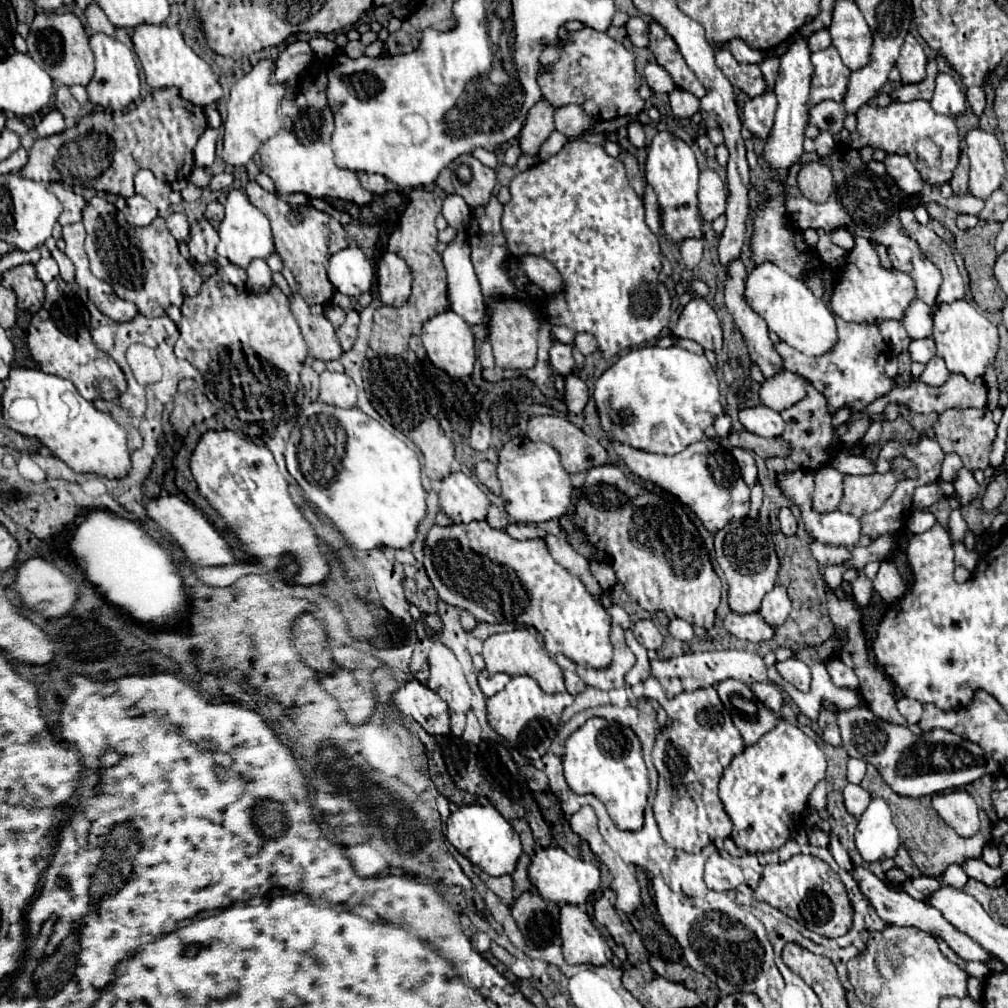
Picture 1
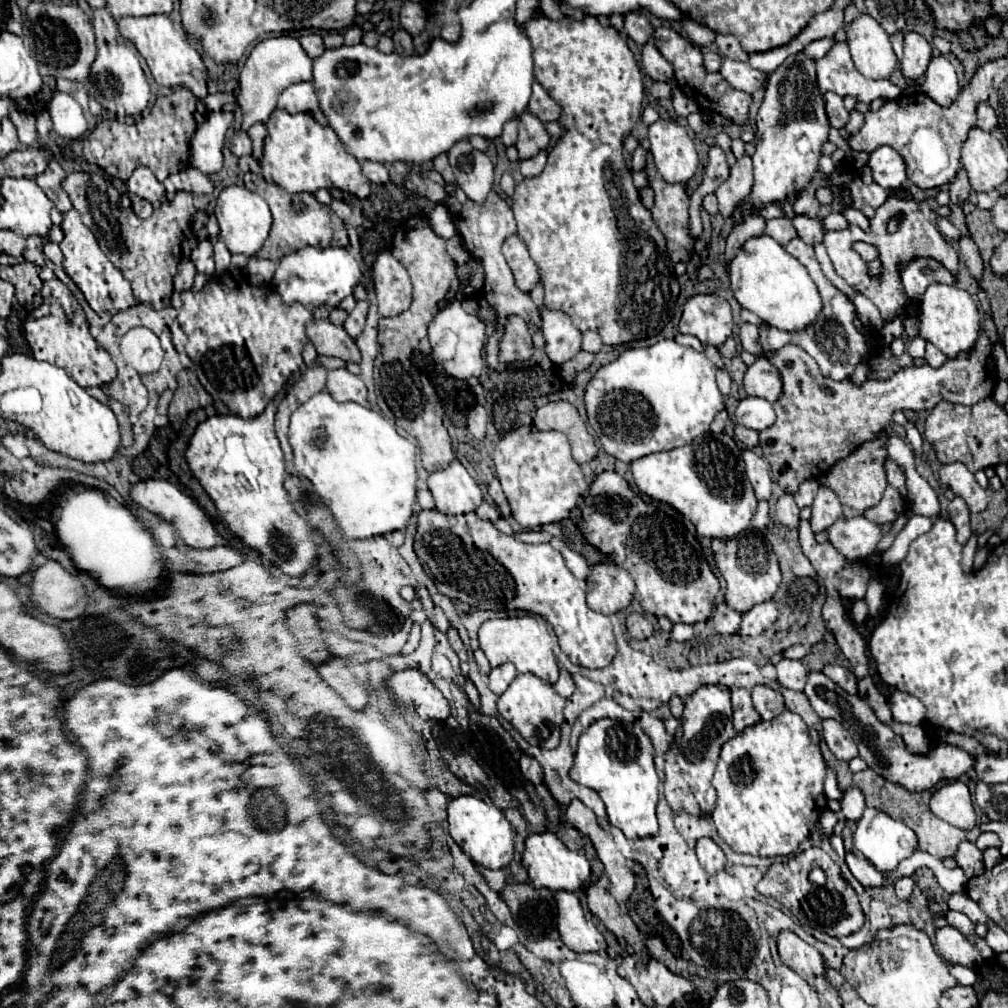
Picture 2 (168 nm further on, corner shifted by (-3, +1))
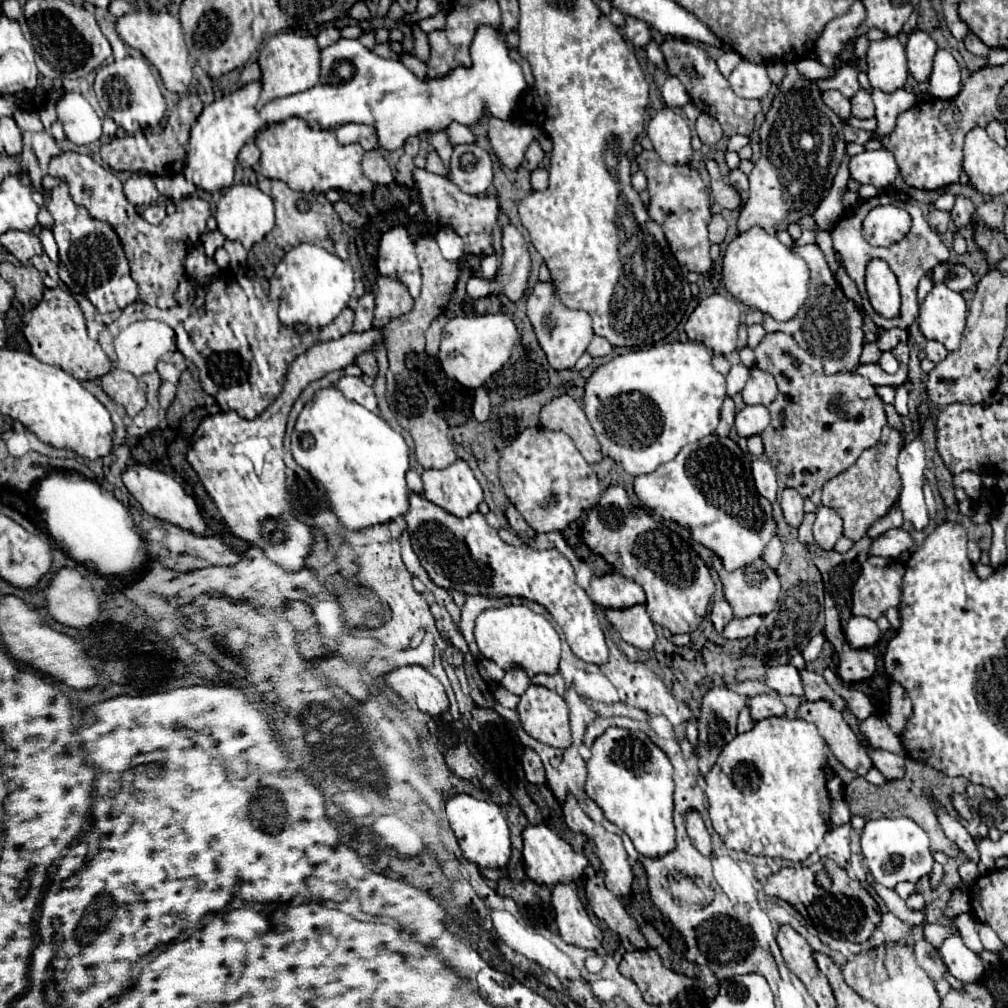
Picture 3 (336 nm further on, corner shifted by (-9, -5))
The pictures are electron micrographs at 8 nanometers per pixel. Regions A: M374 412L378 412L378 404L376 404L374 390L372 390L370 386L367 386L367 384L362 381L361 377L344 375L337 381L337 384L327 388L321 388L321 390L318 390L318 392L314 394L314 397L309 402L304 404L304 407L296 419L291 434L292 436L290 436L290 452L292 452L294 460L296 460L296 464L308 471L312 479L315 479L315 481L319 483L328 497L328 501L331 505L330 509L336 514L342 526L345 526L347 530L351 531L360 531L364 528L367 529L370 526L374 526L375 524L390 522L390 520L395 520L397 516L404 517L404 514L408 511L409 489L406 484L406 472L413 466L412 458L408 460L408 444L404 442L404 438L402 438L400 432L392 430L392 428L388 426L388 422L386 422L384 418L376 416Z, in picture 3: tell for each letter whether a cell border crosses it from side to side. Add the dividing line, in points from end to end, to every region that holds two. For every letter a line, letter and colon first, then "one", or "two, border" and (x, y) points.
A: two, border (334, 386), (345, 397), (357, 401), (373, 412)

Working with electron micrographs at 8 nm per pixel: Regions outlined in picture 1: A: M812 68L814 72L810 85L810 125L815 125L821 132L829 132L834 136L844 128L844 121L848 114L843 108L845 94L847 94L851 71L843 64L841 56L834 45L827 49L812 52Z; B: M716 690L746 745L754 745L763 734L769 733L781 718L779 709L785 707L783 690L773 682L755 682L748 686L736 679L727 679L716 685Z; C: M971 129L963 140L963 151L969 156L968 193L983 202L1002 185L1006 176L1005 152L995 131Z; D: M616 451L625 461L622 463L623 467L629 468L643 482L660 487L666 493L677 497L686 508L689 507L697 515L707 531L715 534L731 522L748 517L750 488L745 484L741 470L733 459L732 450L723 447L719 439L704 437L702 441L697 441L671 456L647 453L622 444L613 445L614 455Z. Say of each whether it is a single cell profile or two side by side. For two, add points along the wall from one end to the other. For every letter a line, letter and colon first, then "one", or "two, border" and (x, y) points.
A: two, border (842, 102), (826, 99), (810, 106)
B: two, border (750, 686), (750, 690), (766, 706), (780, 715)
C: one
D: one

